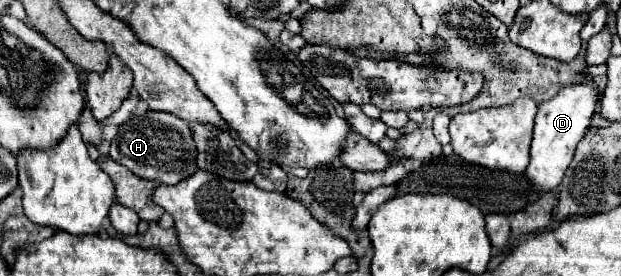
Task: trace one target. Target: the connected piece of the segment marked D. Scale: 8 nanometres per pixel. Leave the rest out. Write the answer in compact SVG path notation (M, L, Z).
M571 85L561 89L557 97L551 101L545 101L539 105L539 111L535 115L535 129L533 129L533 141L531 141L531 161L525 169L527 183L531 185L533 193L545 195L553 191L569 167L575 147L585 135L585 129L591 125L591 117L595 113L597 105L597 91L589 85Z

